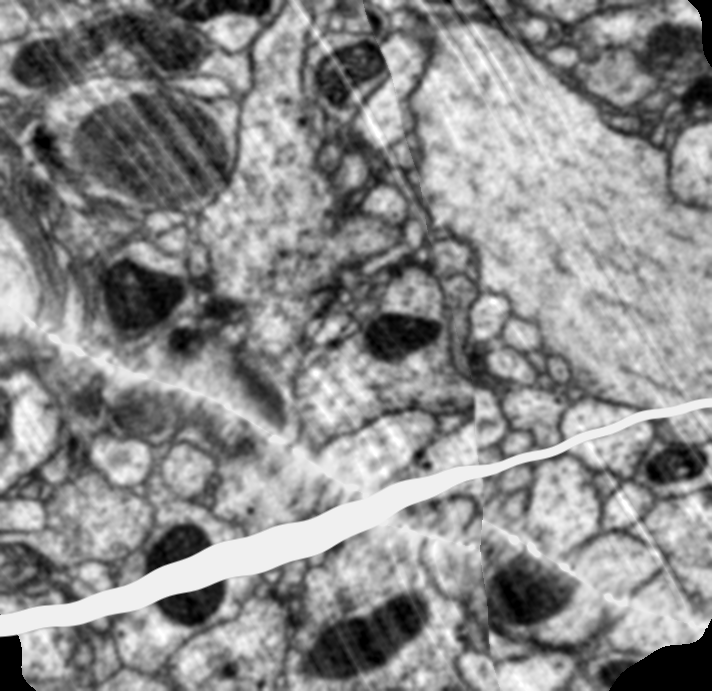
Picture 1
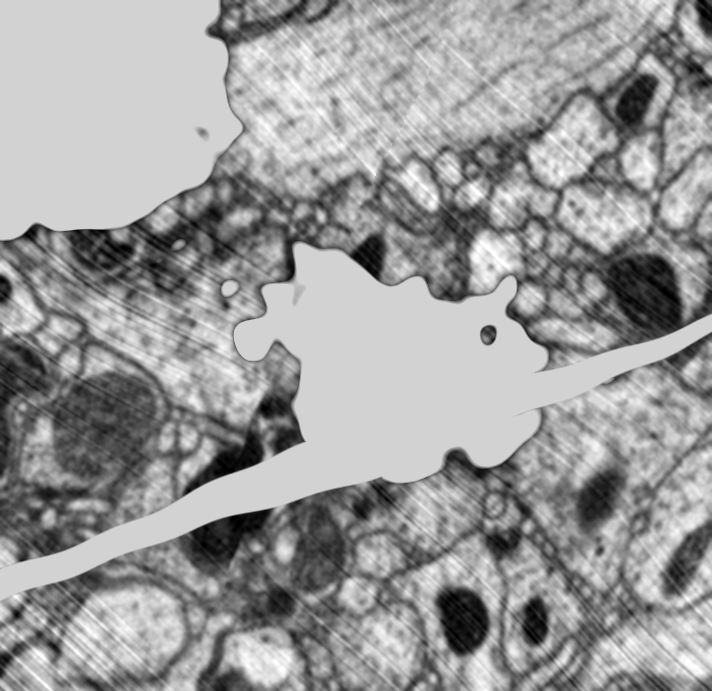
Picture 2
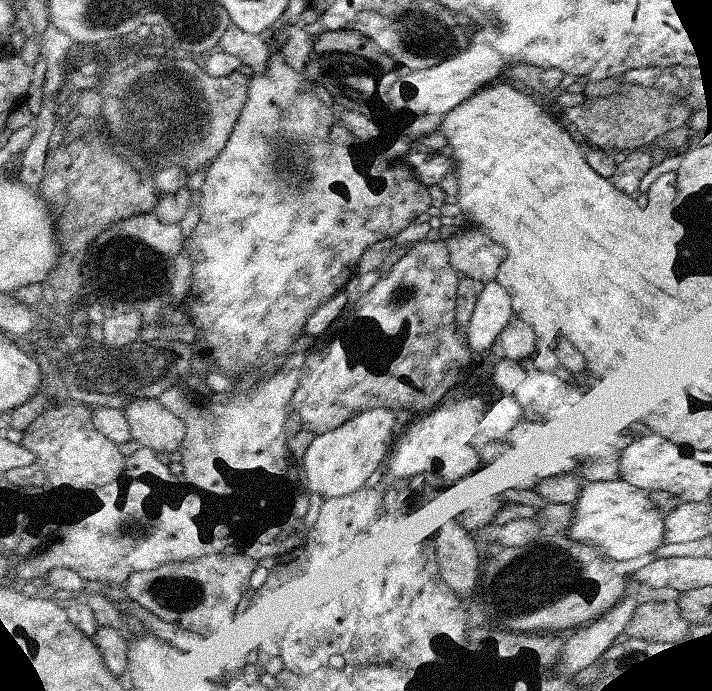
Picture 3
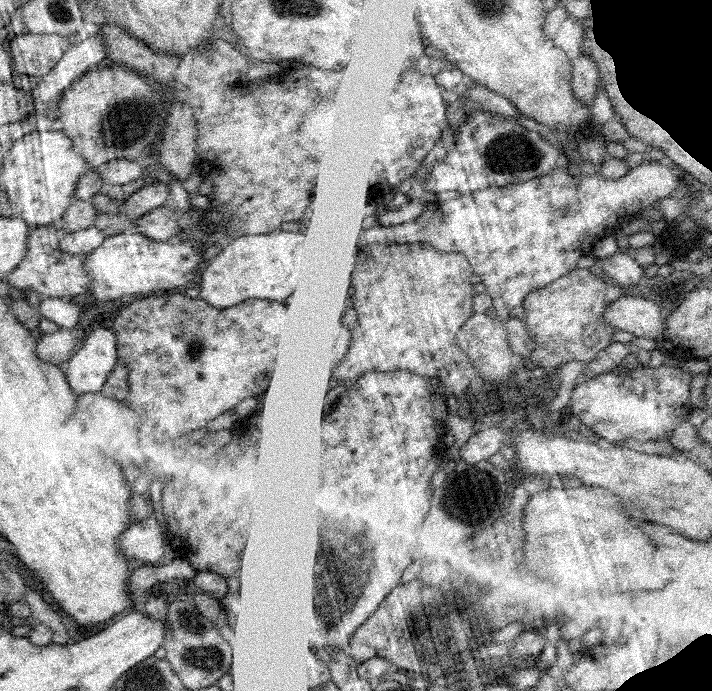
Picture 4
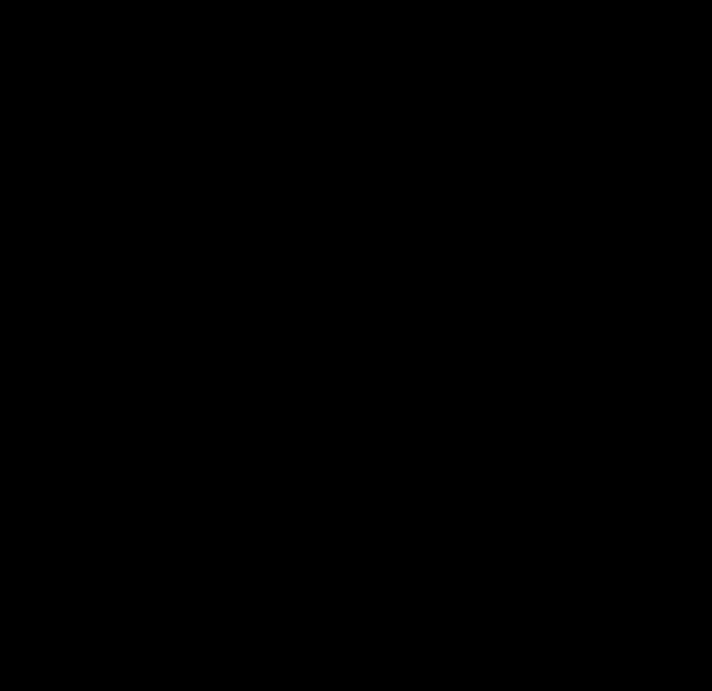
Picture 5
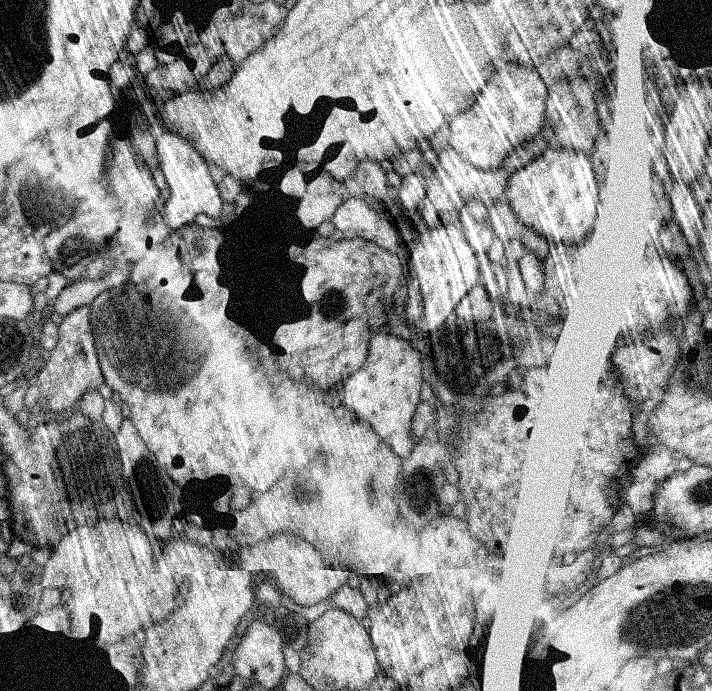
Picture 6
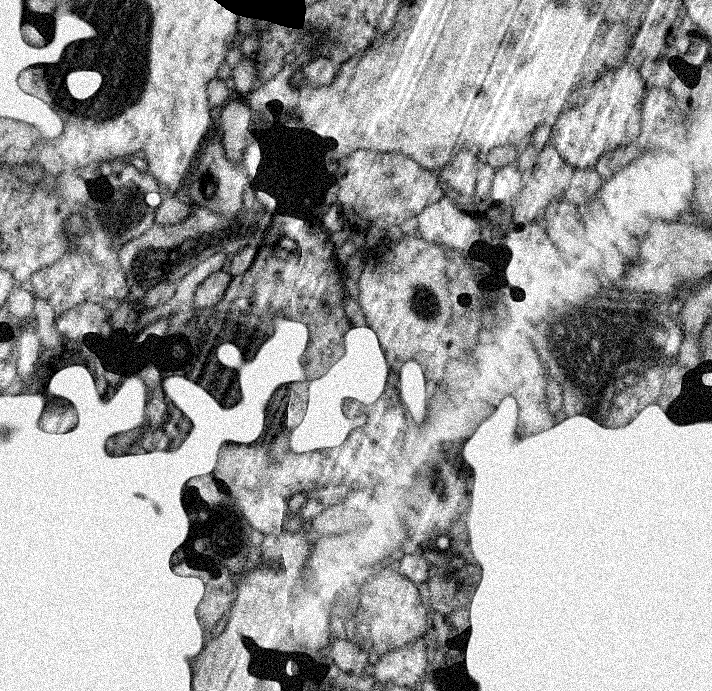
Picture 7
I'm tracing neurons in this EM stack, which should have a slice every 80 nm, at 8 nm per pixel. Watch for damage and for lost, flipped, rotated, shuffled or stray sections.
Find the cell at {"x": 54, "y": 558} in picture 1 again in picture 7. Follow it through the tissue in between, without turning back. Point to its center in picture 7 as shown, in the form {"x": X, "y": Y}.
{"x": 391, "y": 616}

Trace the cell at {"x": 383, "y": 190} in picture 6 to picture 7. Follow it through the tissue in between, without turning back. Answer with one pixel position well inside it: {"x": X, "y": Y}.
{"x": 461, "y": 175}

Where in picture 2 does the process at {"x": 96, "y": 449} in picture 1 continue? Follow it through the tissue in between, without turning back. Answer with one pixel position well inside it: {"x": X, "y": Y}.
{"x": 359, "y": 594}

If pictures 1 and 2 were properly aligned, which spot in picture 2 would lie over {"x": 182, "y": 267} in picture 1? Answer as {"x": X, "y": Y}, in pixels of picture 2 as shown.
{"x": 218, "y": 444}

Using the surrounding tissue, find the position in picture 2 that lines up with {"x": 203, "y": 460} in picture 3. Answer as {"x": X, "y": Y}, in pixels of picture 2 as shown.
{"x": 413, "y": 528}

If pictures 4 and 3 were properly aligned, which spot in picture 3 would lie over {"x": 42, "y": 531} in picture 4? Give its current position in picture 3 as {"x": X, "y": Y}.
{"x": 549, "y": 163}

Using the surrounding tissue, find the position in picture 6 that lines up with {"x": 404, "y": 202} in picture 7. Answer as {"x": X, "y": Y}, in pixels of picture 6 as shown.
{"x": 312, "y": 203}

